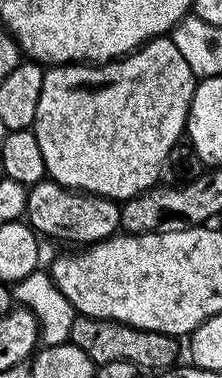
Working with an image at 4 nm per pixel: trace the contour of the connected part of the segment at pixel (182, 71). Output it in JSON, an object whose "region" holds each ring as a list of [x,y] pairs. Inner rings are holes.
{"region":[[[168,35],[156,37],[141,45],[136,52],[129,53],[127,57],[118,57],[115,61],[51,66],[42,79],[42,99],[38,99],[38,115],[34,126],[38,147],[42,147],[42,159],[46,163],[47,176],[67,189],[75,189],[77,193],[93,193],[95,197],[108,197],[117,203],[145,193],[160,181],[160,172],[166,163],[166,155],[170,155],[172,148],[185,136],[190,103],[197,84],[198,78],[190,71],[186,59],[178,51],[178,47],[174,47],[172,38]]]}

